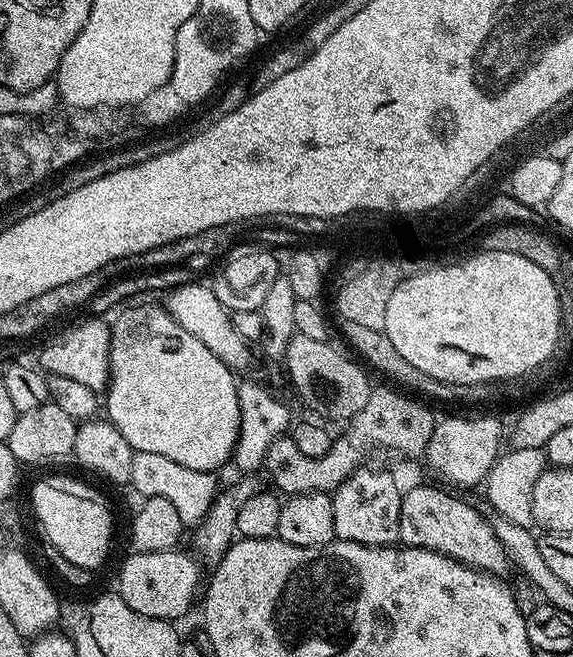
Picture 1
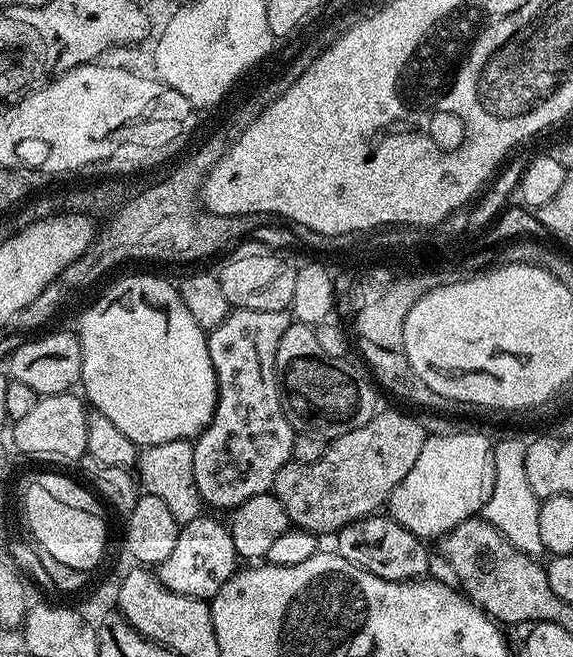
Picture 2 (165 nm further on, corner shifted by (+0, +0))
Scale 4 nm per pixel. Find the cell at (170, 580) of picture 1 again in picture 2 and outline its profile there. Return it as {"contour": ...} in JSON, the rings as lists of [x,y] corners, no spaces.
{"contour":[[[201,514],[193,521],[183,525],[178,534],[178,542],[174,542],[174,550],[158,565],[158,575],[162,586],[169,588],[174,594],[184,594],[193,596],[199,600],[211,601],[218,590],[222,590],[224,583],[238,571],[238,557],[234,550],[234,538],[230,538],[227,523],[219,524],[216,520],[211,520],[207,514]]]}

